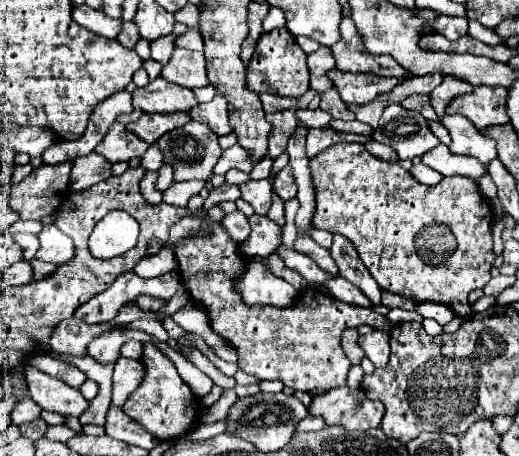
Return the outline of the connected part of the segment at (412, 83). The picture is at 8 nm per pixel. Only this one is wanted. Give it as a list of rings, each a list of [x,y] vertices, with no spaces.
[[[431,73],[431,75],[423,75],[423,77],[411,77],[407,81],[401,81],[393,95],[395,95],[395,103],[401,103],[407,95],[415,95],[415,93],[431,93],[439,83],[441,83],[443,75],[441,73]]]

